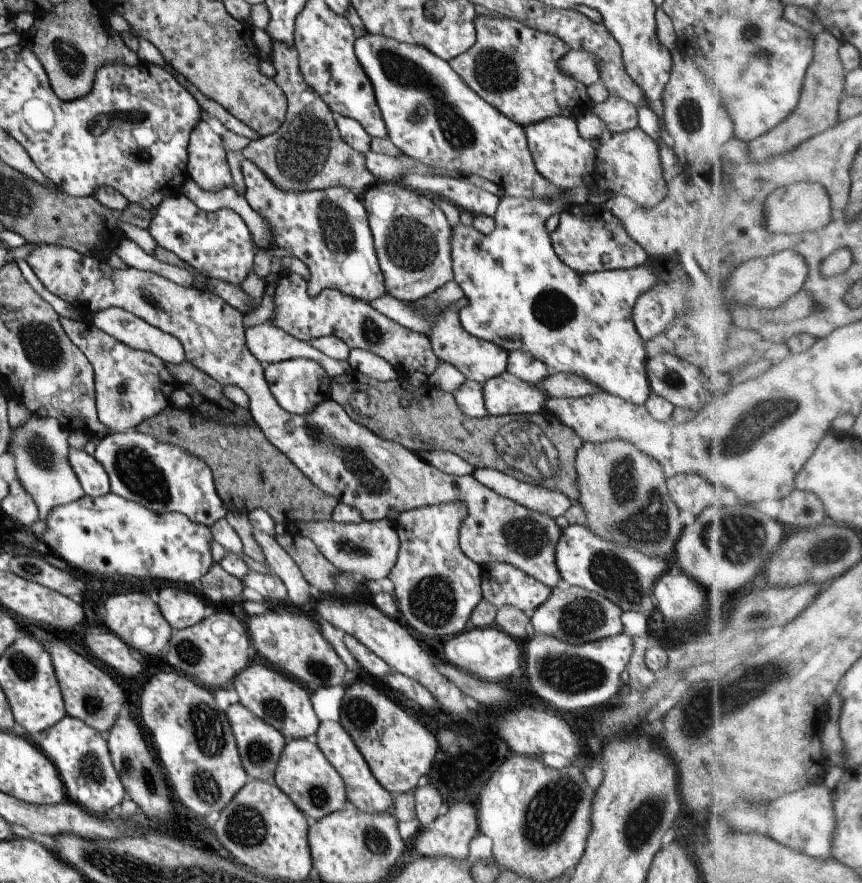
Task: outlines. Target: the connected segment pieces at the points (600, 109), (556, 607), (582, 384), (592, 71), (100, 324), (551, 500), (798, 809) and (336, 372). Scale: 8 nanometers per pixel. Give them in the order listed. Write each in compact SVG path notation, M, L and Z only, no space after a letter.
M614 95L594 104L593 113L603 120L613 135L638 128L639 114L636 106Z
M556 585L551 589L548 600L538 606L530 617L530 629L541 636L556 637L558 640L577 645L622 633L621 614L621 608L601 594L582 587Z
M556 373L540 383L534 383L550 397L583 397L602 393L601 386L576 373Z
M568 51L559 58L559 69L568 77L586 86L601 79L597 59L586 51Z
M110 307L90 315L90 319L96 329L107 332L130 348L155 354L166 364L179 364L185 358L178 338L152 326L126 309Z
M475 467L474 478L503 497L553 519L566 514L574 501L557 490L524 482L515 475L487 467Z
M823 784L807 786L804 790L785 794L784 798L772 800L764 815L770 825L769 832L772 840L789 847L794 851L801 851L818 857L833 856L833 832L837 825L837 815L833 804L833 791Z
M268 322L245 329L245 339L250 352L264 366L295 358L309 358L321 364L332 379L352 371L347 360L330 358L316 347L294 338Z

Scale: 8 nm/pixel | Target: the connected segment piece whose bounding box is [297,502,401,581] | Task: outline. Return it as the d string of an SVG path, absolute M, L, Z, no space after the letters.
M338 503L332 509L332 521L302 521L297 524L303 535L308 535L318 547L318 550L342 573L352 573L360 581L382 580L388 577L392 567L396 564L401 546L400 536L388 518L377 521L366 521L357 508Z

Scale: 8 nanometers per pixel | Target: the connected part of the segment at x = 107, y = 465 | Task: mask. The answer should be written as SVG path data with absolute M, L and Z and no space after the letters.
M139 428L128 429L121 433L110 432L98 440L94 458L101 462L108 473L112 493L137 502L148 510L157 513L182 513L192 522L208 528L227 515L228 510L216 492L210 467L202 459L189 455L182 446L164 443L152 435L144 434Z

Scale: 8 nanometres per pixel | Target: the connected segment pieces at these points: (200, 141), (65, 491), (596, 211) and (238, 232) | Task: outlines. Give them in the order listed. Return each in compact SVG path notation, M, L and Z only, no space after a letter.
M200 121L189 136L187 171L202 189L215 193L233 182L227 150L218 132Z
M33 417L17 431L18 434L11 440L8 449L15 446L13 452L16 456L16 479L32 495L37 504L39 518L45 520L54 507L74 502L85 495L79 478L67 459L70 448L68 434L56 419Z
M600 204L572 205L559 214L560 222L549 234L554 252L572 270L597 273L614 269L631 269L643 265L650 256L629 235L623 222Z
M180 193L160 203L147 229L158 246L173 252L188 266L208 272L206 277L214 281L226 281L241 287L248 270L252 269L255 252L250 231L242 217L231 208L206 212Z

